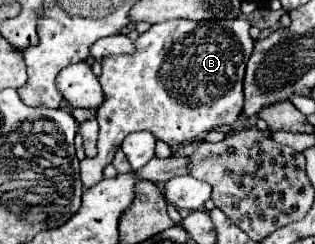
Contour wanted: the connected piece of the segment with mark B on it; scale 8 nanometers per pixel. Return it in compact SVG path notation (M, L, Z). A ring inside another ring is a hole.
M244 18L202 22L168 20L152 24L150 30L140 34L134 42L136 52L132 56L104 56L102 74L98 76L104 90L104 102L96 114L100 124L98 156L80 162L84 188L96 186L104 178L104 166L112 162L112 154L130 132L148 130L158 140L180 146L202 138L222 124L236 122L244 104L244 68L254 48L248 30L250 22ZM172 68L178 68L178 74L172 82L166 82L166 72Z

